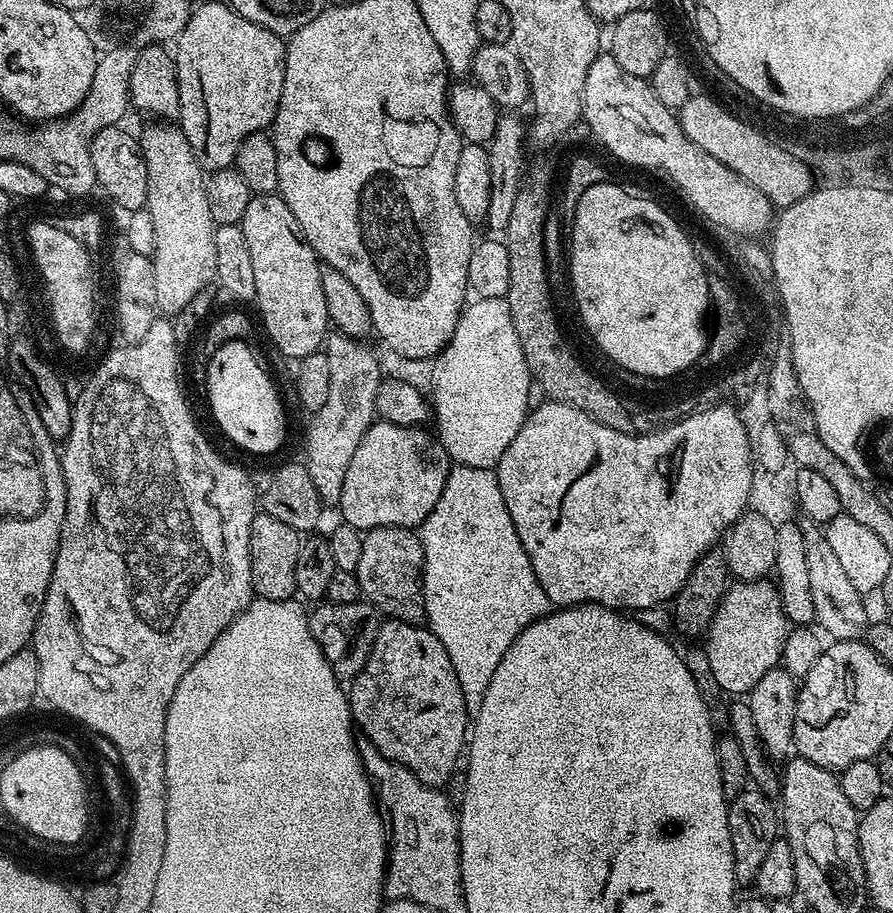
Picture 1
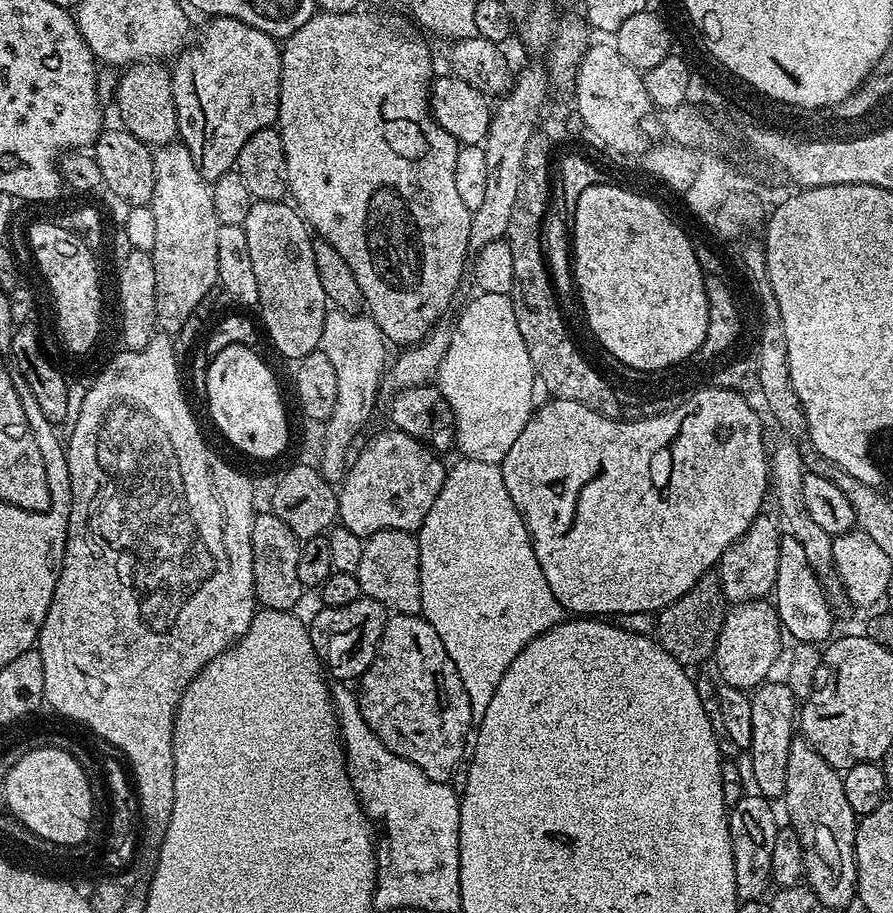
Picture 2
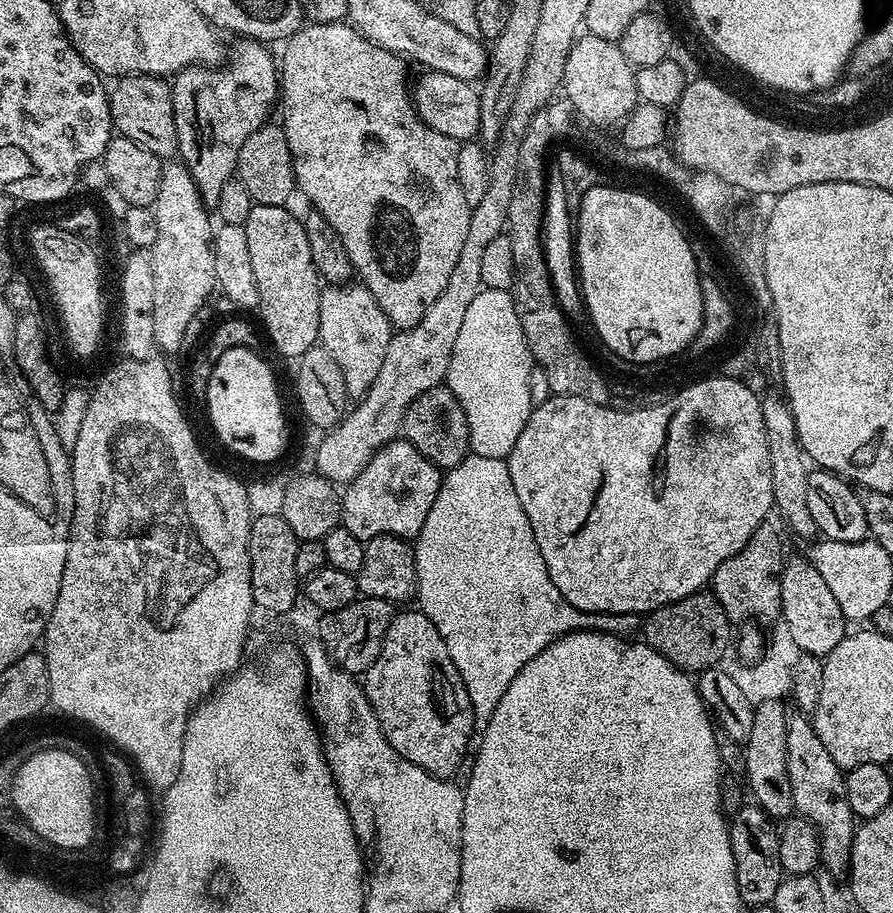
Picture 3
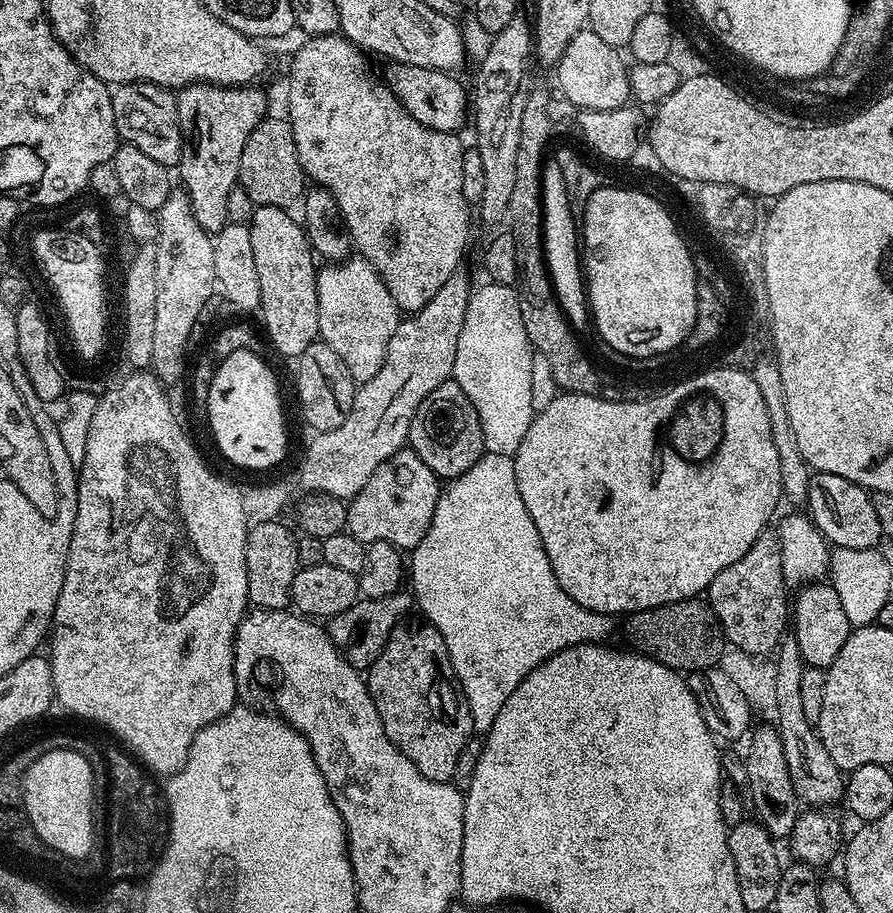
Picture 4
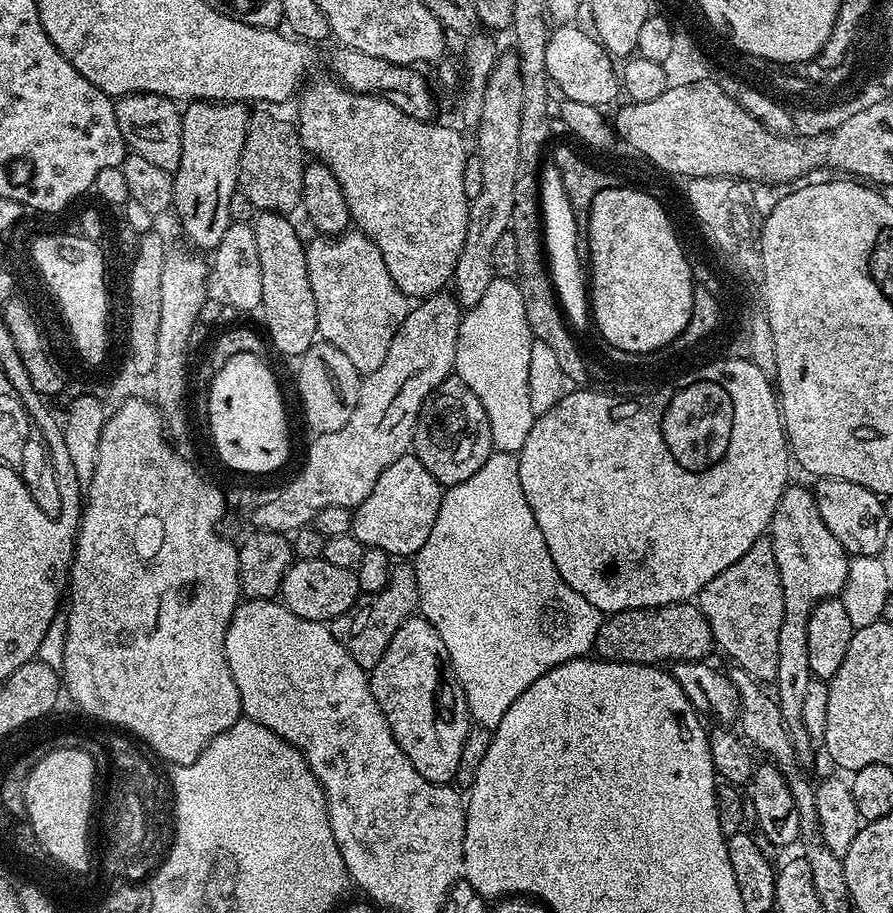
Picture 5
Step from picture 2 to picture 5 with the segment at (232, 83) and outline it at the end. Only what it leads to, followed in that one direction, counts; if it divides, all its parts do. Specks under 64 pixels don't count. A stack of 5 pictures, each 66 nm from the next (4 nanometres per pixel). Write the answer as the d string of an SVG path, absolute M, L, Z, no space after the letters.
M193 100L183 109L182 122L182 162L172 178L172 208L180 219L180 228L184 231L193 249L214 250L226 234L230 218L230 198L238 191L240 182L240 159L242 142L246 142L249 109L240 102L213 102L211 100Z

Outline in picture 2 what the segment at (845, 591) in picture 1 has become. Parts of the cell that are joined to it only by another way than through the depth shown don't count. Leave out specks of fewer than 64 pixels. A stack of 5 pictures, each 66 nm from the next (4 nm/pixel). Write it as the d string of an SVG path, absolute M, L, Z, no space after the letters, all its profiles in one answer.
M784 438L781 441L781 444L776 449L773 447L770 452L770 486L773 495L776 494L776 506L780 510L778 523L783 535L793 536L798 538L798 542L802 542L802 550L806 550L806 559L810 562L810 566L814 566L817 576L823 578L824 593L828 595L829 604L833 609L840 610L840 607L846 604L846 597L839 576L833 574L832 536L826 534L826 530L822 530L822 526L814 523L814 517L810 514L810 510L806 510L806 498L802 498L802 478L806 471L804 452L796 445L799 443L795 439Z

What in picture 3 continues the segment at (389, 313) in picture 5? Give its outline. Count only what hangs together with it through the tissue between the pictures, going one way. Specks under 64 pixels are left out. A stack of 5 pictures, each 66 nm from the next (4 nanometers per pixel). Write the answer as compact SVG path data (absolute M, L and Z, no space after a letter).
M349 282L343 286L328 286L320 294L320 338L319 347L330 354L338 362L338 370L342 370L342 378L346 378L346 390L349 397L363 398L370 390L370 382L378 378L378 370L386 359L386 350L394 335L392 323L386 318L382 306L370 294L370 290L359 282Z

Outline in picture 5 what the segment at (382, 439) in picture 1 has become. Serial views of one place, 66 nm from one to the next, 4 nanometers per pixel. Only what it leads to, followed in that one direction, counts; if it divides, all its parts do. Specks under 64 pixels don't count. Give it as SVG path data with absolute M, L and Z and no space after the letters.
M415 454L398 458L391 466L386 466L374 482L374 490L352 512L352 530L354 538L364 544L365 549L377 548L389 557L412 558L434 527L434 518L438 518L438 506L442 495L442 485L422 466Z

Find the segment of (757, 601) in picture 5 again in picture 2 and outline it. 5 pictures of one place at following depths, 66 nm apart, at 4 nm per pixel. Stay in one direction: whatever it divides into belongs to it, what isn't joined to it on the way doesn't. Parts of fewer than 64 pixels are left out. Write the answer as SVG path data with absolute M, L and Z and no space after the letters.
M761 514L750 522L746 534L738 538L722 554L718 565L720 585L725 601L745 604L747 600L763 600L773 595L778 578L778 546L782 529L775 519Z

